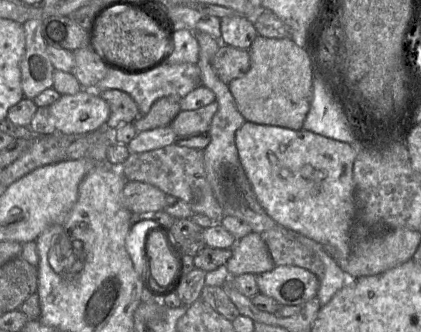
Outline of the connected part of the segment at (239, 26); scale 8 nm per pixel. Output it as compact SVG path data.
M245 16L223 17L220 19L222 44L248 50L258 33L252 21Z

